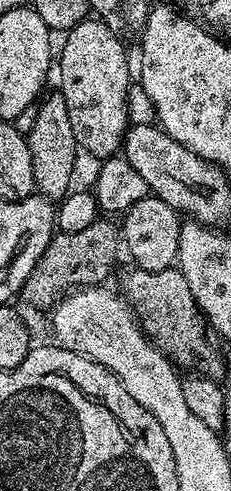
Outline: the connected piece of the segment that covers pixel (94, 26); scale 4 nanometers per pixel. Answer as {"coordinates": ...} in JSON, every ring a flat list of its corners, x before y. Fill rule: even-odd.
{"coordinates":[[86,18,69,29,64,37,65,49,61,52,61,84,59,90,66,98,67,114,74,127,76,143,96,158,108,158,124,145,125,134,131,127,128,94,129,64,125,61,125,48,121,40,104,24,101,18]]}

